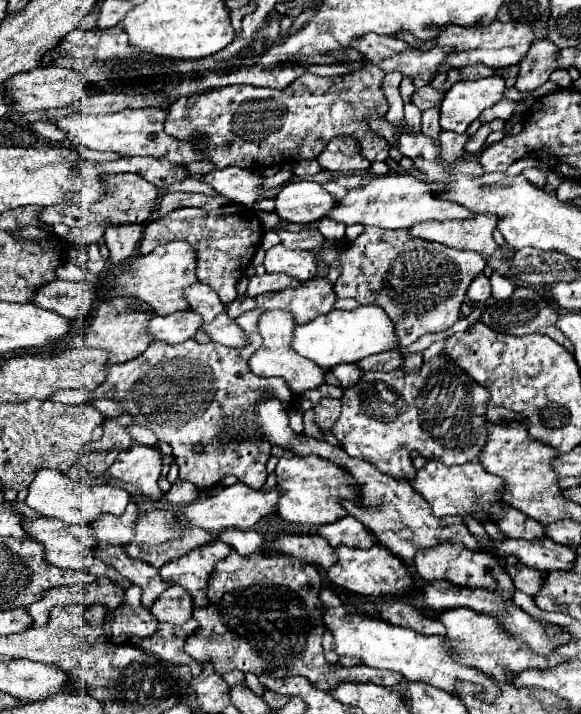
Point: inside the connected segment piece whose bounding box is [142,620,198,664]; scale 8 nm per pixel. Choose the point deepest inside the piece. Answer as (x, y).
(168, 644)

